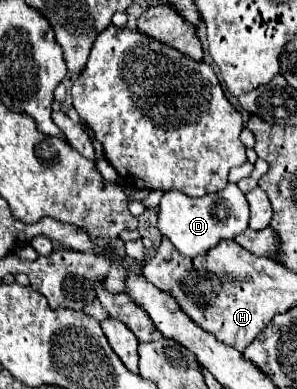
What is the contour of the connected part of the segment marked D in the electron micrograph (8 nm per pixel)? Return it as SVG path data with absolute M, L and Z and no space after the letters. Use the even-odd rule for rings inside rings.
M228 183L222 191L206 197L188 197L180 191L166 191L158 211L158 231L166 237L182 255L198 257L224 239L236 239L236 235L248 229L250 209L244 193L236 183Z

